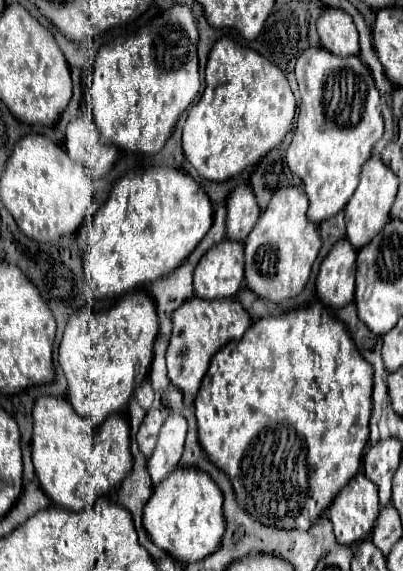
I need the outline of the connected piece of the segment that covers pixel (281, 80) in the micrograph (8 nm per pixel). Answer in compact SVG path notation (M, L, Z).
M222 37L210 51L206 89L190 109L182 129L182 149L196 171L210 181L224 181L256 165L292 129L296 99L286 75L250 47Z

